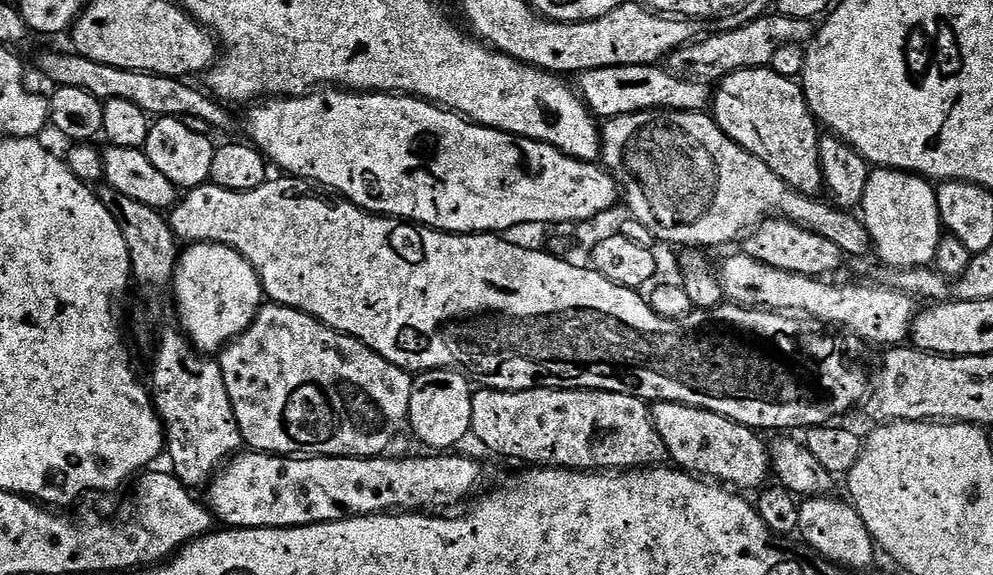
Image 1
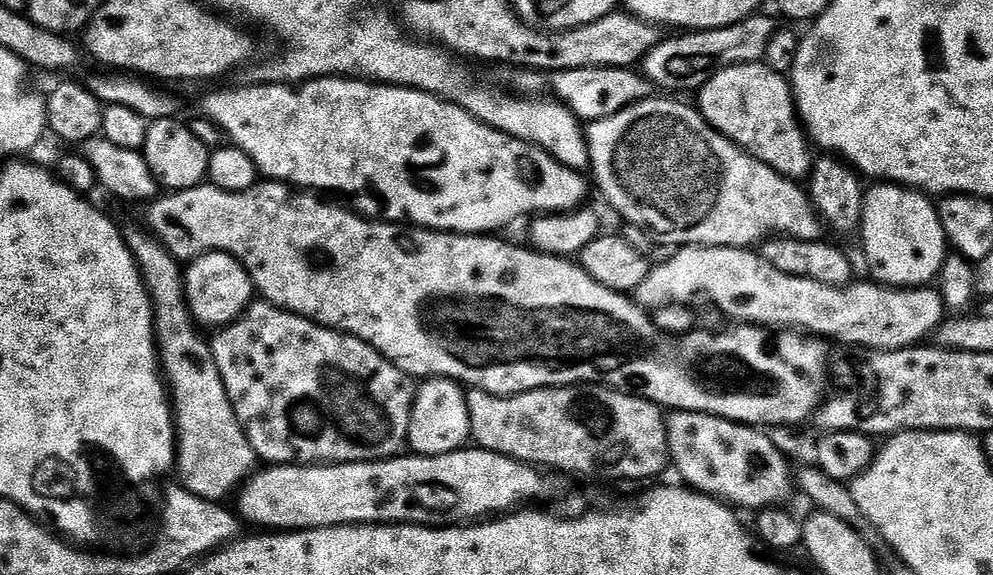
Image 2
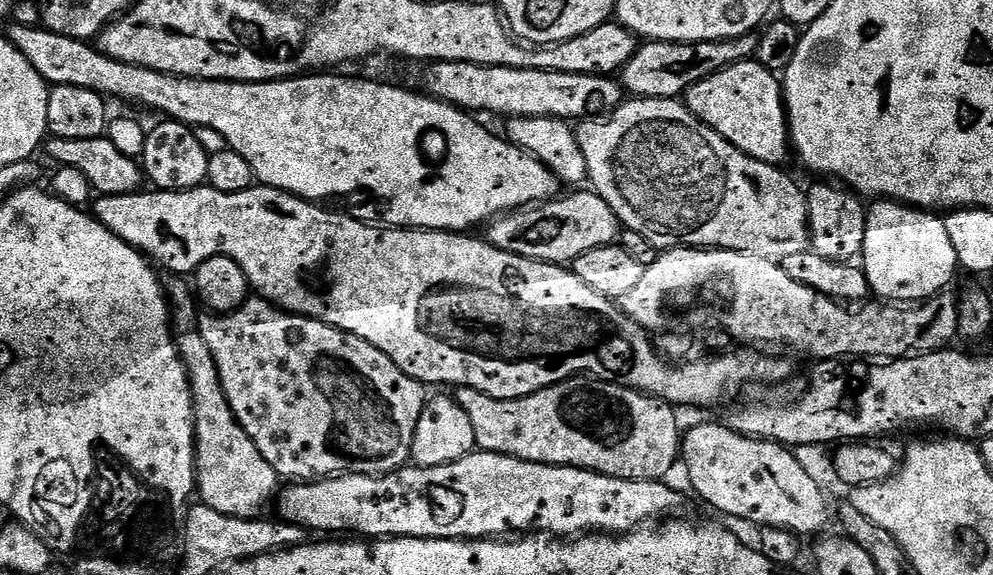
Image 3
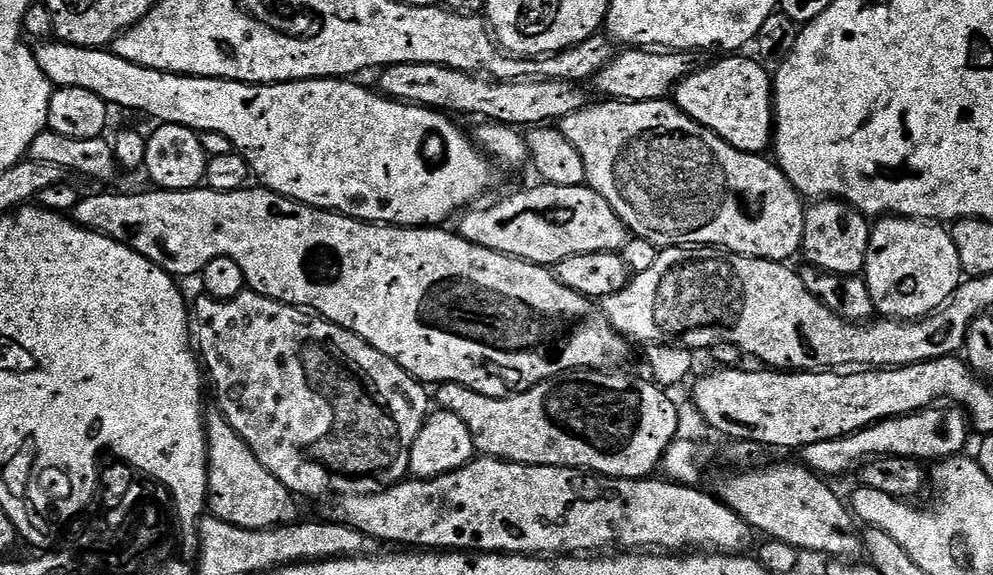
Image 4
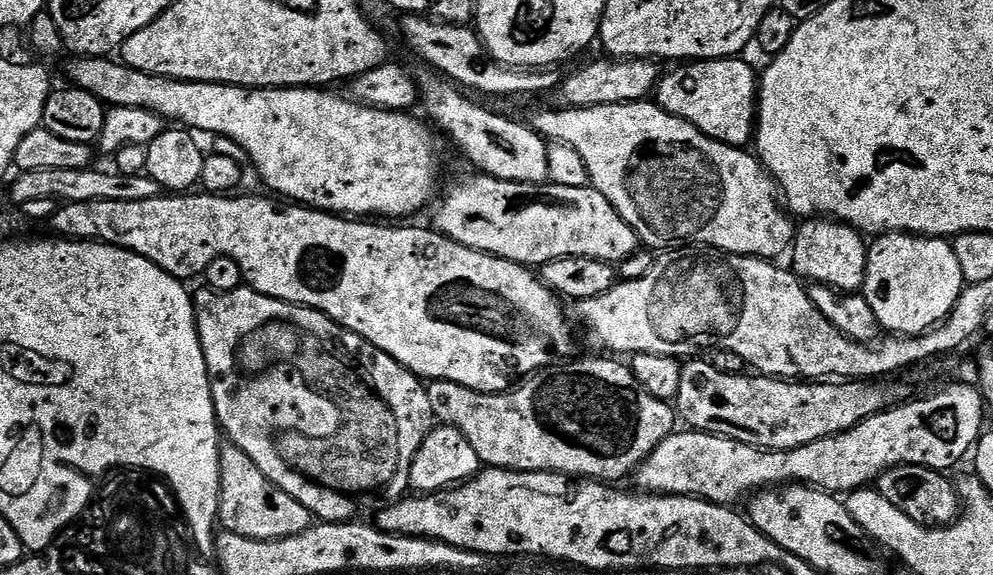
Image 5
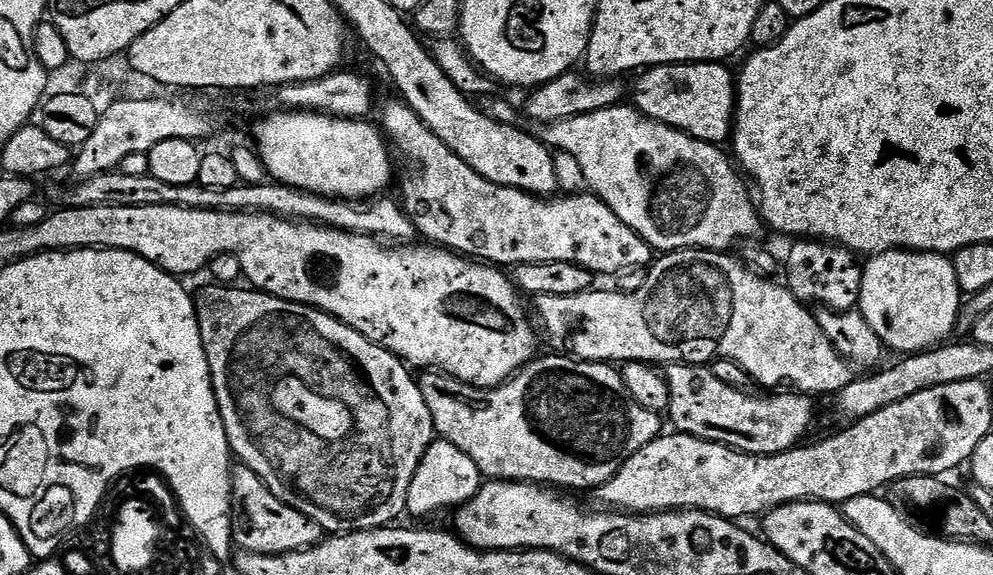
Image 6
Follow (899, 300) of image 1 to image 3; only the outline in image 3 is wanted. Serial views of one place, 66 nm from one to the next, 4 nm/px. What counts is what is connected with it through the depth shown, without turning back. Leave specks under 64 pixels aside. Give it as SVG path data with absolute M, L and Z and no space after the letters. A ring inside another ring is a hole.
M669 248L667 250L661 251L659 255L656 257L656 261L654 261L653 264L647 265L644 269L644 273L642 274L642 282L638 282L638 286L634 286L634 290L630 290L630 294L626 294L624 296L624 299L622 301L622 307L624 309L624 313L629 316L634 322L638 322L638 326L642 326L645 330L649 332L649 334L659 334L661 332L675 332L679 333L681 330L688 330L684 328L692 327L692 328L704 328L707 326L707 324L713 324L716 328L721 328L724 332L729 332L730 335L733 336L734 339L740 340L736 342L747 342L749 345L752 346L768 346L764 344L785 344L788 348L793 348L794 351L797 352L800 356L809 356L810 359L812 359L812 362L840 362L843 361L845 358L868 358L864 356L876 356L872 358L883 358L885 361L890 360L900 360L903 358L903 356L921 356L922 354L930 354L931 352L939 352L941 350L947 349L949 347L948 344L953 339L954 341L957 339L958 336L958 314L960 313L960 305L958 303L958 296L957 293L954 291L952 293L952 290L945 290L940 293L938 293L937 296L931 296L929 300L923 301L923 302L916 302L913 303L911 306L901 306L899 303L896 302L875 302L876 304L872 304L873 302L868 302L863 305L864 308L861 310L861 312L847 312L845 305L843 303L837 302L835 300L831 300L829 296L824 296L820 292L815 292L813 288L810 286L806 286L802 282L798 282L794 278L790 278L790 274L786 274L786 270L779 264L777 261L774 260L767 260L766 258L762 258L761 256L755 256L754 254L746 254L745 252L728 252L725 248Z

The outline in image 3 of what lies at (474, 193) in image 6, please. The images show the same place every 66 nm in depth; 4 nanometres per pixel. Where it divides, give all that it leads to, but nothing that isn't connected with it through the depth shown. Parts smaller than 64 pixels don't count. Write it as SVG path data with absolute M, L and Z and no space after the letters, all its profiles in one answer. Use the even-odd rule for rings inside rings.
M584 190L573 191L576 192L573 196L564 194L559 198L545 200L543 204L517 208L515 212L509 212L491 221L487 225L488 243L510 254L561 266L571 265L572 261L578 258L578 254L586 254L586 250L613 243L617 239L616 215L595 191L580 191Z

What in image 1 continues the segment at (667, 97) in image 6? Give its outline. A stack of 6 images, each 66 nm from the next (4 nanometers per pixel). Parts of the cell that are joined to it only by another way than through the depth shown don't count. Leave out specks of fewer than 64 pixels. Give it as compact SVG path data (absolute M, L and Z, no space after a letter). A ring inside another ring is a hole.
M743 68L737 72L731 72L729 76L719 81L714 95L710 100L710 112L716 125L724 131L738 146L742 146L754 158L766 162L782 182L786 182L795 192L801 192L803 196L816 196L824 188L824 179L820 169L820 137L816 132L818 121L808 109L808 103L804 97L803 87L793 77L783 76L767 68Z

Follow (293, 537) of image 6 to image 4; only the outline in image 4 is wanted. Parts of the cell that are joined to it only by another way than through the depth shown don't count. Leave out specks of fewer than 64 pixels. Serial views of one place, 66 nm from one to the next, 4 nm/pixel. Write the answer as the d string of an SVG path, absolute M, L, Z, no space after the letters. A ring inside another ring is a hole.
M219 410L207 413L204 433L208 443L208 507L207 511L230 526L242 526L246 530L266 530L279 524L290 524L297 519L297 497L286 485L278 482L262 462L246 446L246 442L230 426Z

